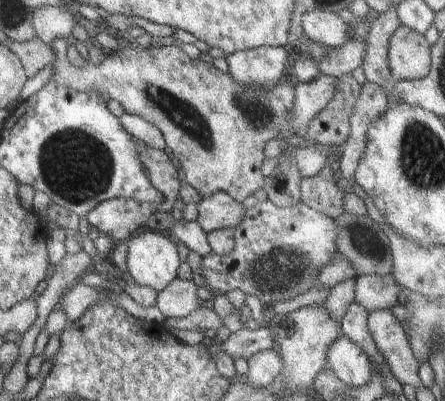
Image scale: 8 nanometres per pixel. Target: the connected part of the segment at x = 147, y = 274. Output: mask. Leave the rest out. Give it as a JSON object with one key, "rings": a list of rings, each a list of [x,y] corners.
{"rings":[[[144,229],[128,239],[127,277],[159,294],[174,281],[180,265],[176,244],[167,234]]]}

